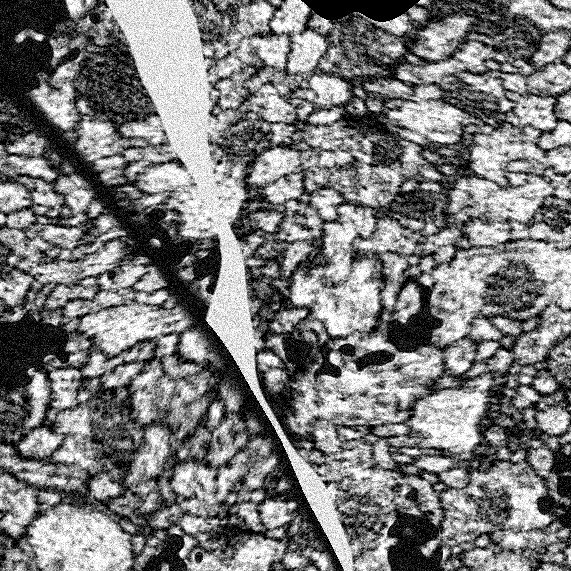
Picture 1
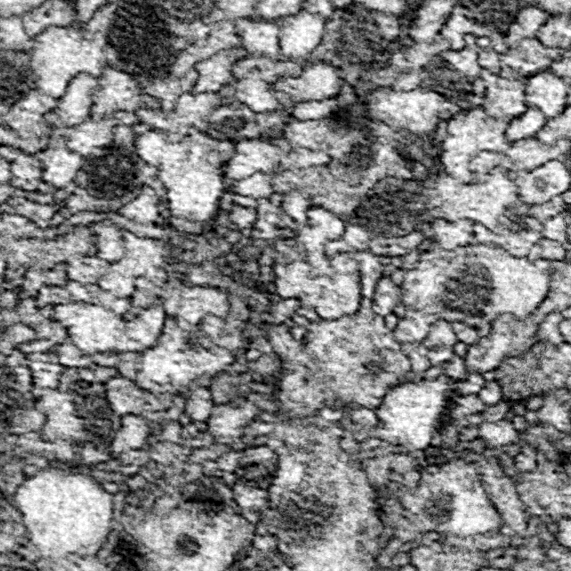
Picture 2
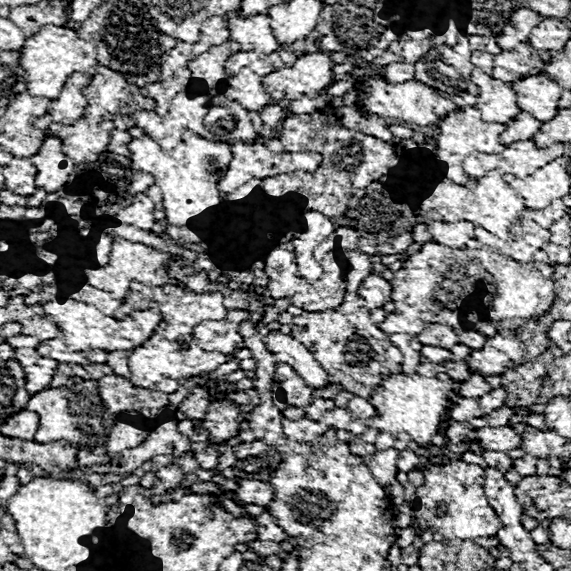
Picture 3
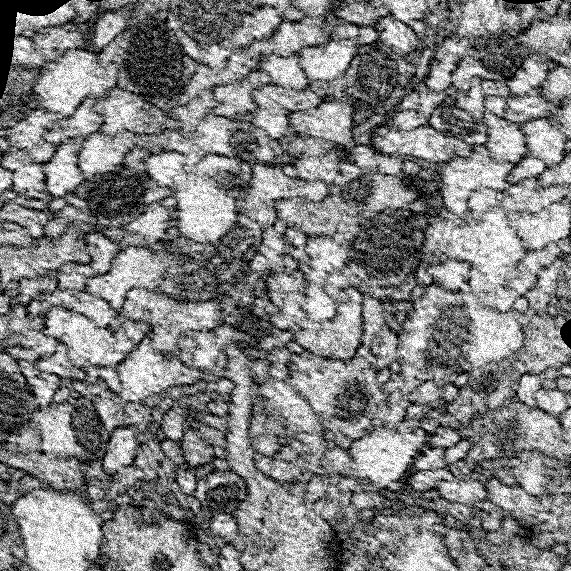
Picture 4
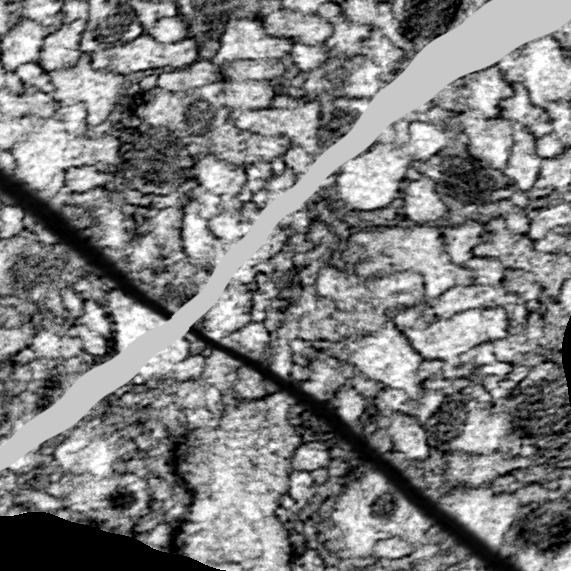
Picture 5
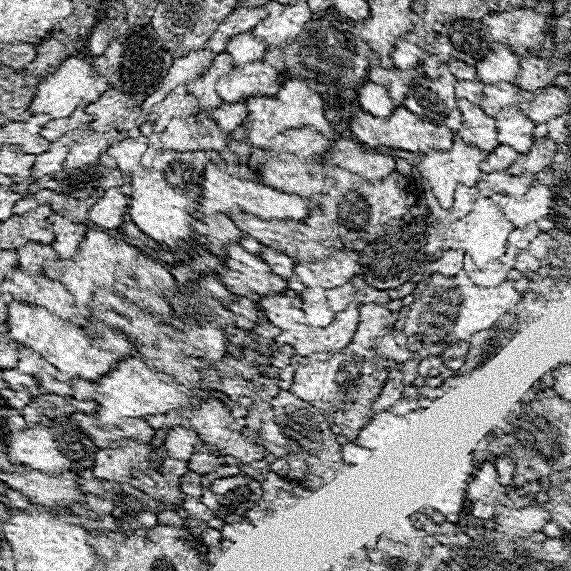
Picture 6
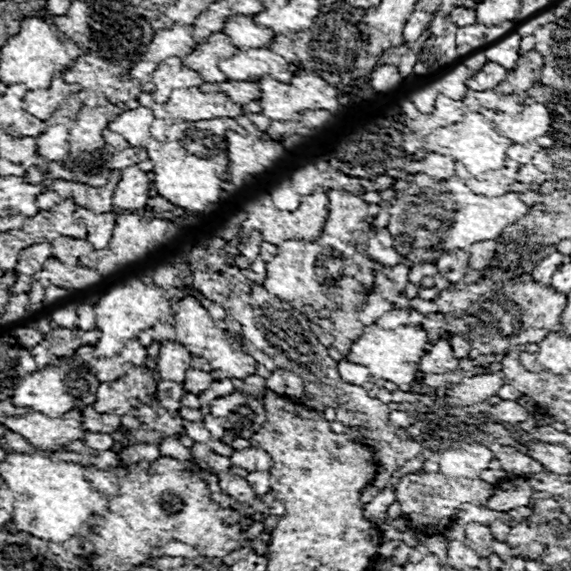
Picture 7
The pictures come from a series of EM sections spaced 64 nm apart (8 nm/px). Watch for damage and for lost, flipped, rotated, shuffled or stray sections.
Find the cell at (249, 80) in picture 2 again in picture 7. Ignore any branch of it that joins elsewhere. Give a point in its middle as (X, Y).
(238, 93)

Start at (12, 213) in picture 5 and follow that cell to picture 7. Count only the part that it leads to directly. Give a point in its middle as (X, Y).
(544, 272)

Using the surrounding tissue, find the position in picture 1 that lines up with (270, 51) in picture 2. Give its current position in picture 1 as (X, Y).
(279, 66)

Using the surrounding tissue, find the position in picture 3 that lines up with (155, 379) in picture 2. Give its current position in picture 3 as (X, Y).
(150, 377)

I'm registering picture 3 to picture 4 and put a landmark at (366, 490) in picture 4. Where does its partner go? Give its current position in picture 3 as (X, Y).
(408, 447)

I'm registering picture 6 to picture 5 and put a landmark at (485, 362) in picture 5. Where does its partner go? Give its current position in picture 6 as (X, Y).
(29, 371)

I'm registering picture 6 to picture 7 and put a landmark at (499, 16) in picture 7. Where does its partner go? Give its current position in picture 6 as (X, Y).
(499, 79)

